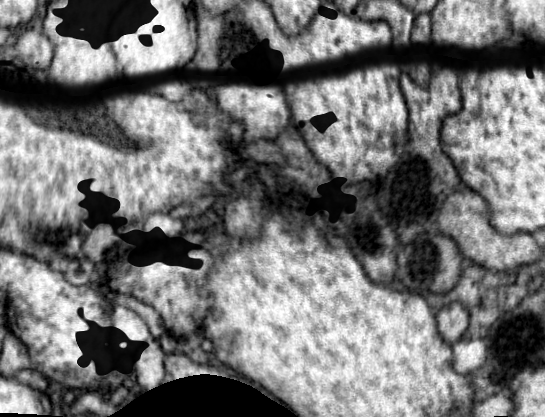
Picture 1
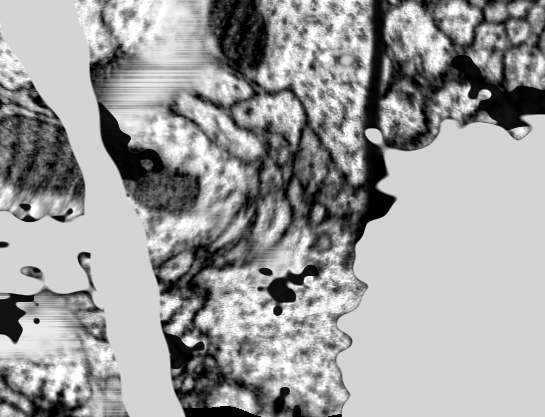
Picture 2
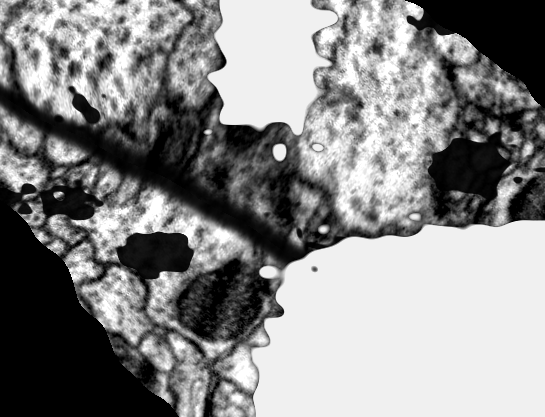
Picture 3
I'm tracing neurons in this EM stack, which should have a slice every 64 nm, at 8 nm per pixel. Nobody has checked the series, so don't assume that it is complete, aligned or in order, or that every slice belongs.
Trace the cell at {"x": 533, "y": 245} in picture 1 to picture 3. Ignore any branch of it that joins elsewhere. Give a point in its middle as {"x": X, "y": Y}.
{"x": 194, "y": 67}

